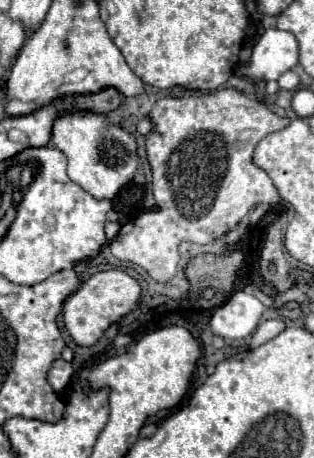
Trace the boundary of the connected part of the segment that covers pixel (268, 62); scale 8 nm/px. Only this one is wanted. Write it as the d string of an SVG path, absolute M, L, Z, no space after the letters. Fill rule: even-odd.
M278 28L264 30L254 44L250 66L240 66L240 72L254 80L278 80L280 74L292 70L298 64L298 40L292 32Z

